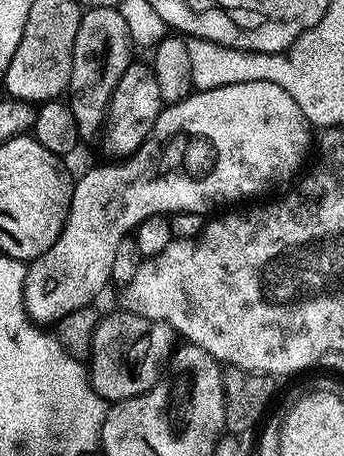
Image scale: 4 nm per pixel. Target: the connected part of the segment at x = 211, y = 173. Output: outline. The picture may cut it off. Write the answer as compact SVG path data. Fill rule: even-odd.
M261 81L260 83L232 83L228 87L203 89L191 93L189 97L185 97L183 101L178 101L174 105L166 105L156 119L150 136L147 137L145 143L131 157L119 160L117 163L106 163L110 165L98 165L95 169L88 170L82 178L79 176L75 180L72 199L70 200L70 214L66 217L66 222L56 239L56 243L52 243L52 247L48 247L48 251L44 251L44 255L40 255L29 262L26 270L22 299L26 305L27 316L39 326L50 327L61 321L64 315L68 315L77 309L87 308L91 304L90 300L105 287L106 281L109 282L111 280L110 272L112 271L112 259L116 259L116 247L120 247L123 237L133 234L134 228L144 219L148 219L157 213L173 215L183 213L184 211L206 215L209 214L209 209L214 209L217 205L230 207L233 206L230 205L233 201L238 201L241 197L250 197L253 193L264 192L269 187L270 180L277 175L278 169L282 169L284 176L292 176L301 167L302 160L305 159L310 145L312 149L310 132L312 132L312 126L306 120L304 111L300 111L300 107L296 107L296 99L292 99L292 95L288 95L288 91L284 91L284 87L276 87L276 83L268 83L267 81Z

